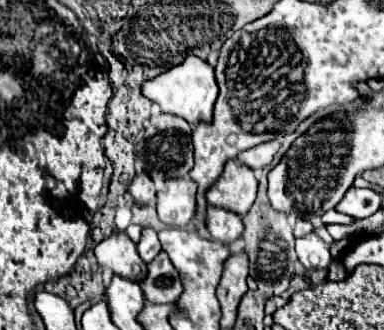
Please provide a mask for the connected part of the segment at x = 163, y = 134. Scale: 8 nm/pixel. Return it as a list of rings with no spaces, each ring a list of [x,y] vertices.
[[[167,113],[153,115],[137,145],[137,155],[143,157],[145,171],[157,185],[161,185],[165,179],[171,179],[171,177],[185,177],[193,167],[191,125],[177,115],[167,115]]]

